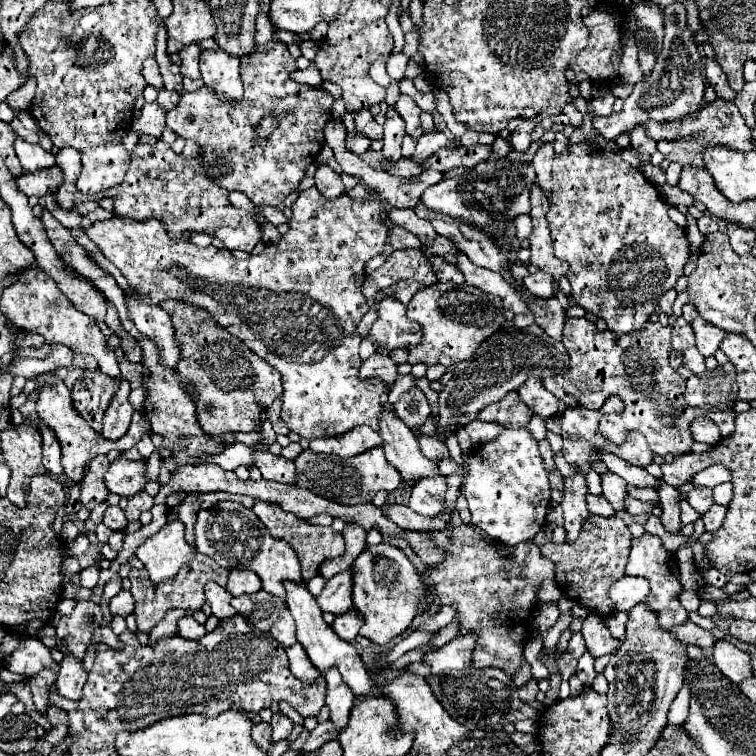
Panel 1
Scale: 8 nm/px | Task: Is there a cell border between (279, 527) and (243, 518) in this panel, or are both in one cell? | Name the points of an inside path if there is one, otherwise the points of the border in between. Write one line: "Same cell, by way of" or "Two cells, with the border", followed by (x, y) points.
Two cells, with the border (253, 509), (272, 537), (283, 539), (288, 545), (292, 546), (300, 560), (301, 572), (305, 582)

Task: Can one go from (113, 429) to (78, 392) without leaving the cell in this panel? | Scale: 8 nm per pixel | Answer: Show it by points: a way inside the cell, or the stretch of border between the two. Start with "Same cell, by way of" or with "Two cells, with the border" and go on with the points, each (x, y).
Two cells, with the border (101, 433), (106, 409), (110, 406), (116, 391), (118, 391), (120, 381)

